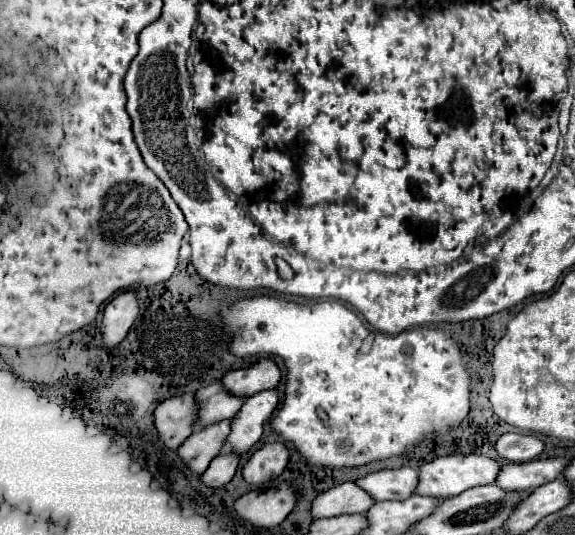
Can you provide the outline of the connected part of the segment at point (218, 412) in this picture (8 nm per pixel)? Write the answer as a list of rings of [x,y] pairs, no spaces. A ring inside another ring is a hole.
[[[221,380],[201,388],[197,392],[197,398],[201,402],[199,426],[207,426],[207,424],[221,422],[225,418],[233,418],[245,402],[243,396],[233,396],[231,392],[225,392],[225,386],[221,384]]]

